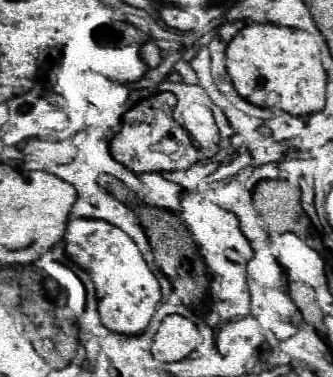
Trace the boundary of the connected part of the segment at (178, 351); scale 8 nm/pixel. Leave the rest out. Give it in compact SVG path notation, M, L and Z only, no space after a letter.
M166 315L152 343L152 353L156 361L180 361L188 357L200 341L202 337L190 319L182 315Z

